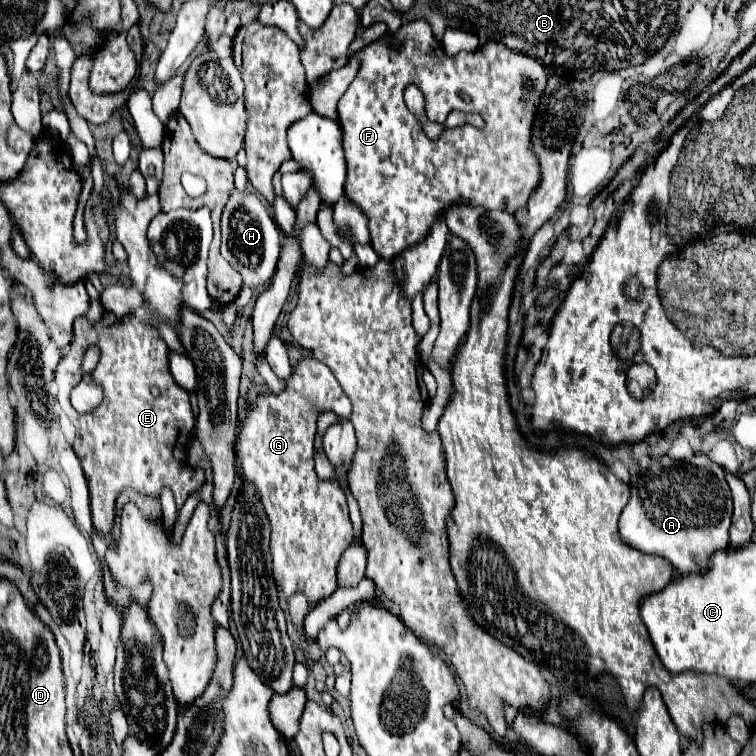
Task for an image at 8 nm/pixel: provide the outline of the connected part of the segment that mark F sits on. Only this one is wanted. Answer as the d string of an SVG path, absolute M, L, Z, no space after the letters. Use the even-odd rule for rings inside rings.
M414 20L414 22L408 22L404 24L396 34L392 34L392 40L388 38L382 38L382 40L376 40L374 44L368 44L366 48L362 48L360 52L356 52L356 58L360 60L360 70L354 78L354 82L350 84L350 88L344 92L344 96L340 98L338 102L338 122L340 122L340 128L342 128L342 144L344 144L344 156L346 156L346 164L348 164L348 178L346 178L346 188L344 188L344 194L350 202L354 202L358 208L362 208L362 212L368 216L368 230L370 230L370 246L376 250L376 254L384 260L394 260L396 256L400 256L406 248L422 242L434 222L438 218L442 218L446 214L448 208L452 208L456 202L464 202L464 204L472 204L472 206L482 206L486 210L504 210L508 214L514 214L518 208L524 208L530 194L538 188L540 184L540 164L538 164L538 156L534 156L534 148L532 148L532 128L534 128L534 118L536 118L536 112L538 112L538 104L546 92L546 82L548 82L548 68L542 60L534 58L534 56L526 56L526 54L520 54L520 52L514 52L510 50L508 46L504 46L502 42L486 42L482 48L474 50L474 52L460 52L456 58L450 58L444 54L444 48L442 44L434 38L432 34L432 28L426 20ZM408 84L416 84L422 94L424 94L424 100L426 100L426 114L432 122L444 122L448 112L450 110L460 110L460 112L478 112L482 118L484 118L484 128L478 130L470 124L464 124L464 126L456 126L456 128L446 128L444 134L438 138L438 140L430 140L420 122L414 118L414 114L406 108L404 104L404 88Z

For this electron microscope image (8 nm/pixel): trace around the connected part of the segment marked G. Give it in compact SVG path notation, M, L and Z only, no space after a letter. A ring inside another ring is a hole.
M304 356L282 392L274 394L268 386L260 388L256 402L246 408L234 444L242 480L254 486L270 520L276 586L286 600L302 594L312 606L336 592L338 560L354 540L344 492L338 484L320 482L314 470L316 420L326 410L348 418L350 400L322 362L314 356Z

